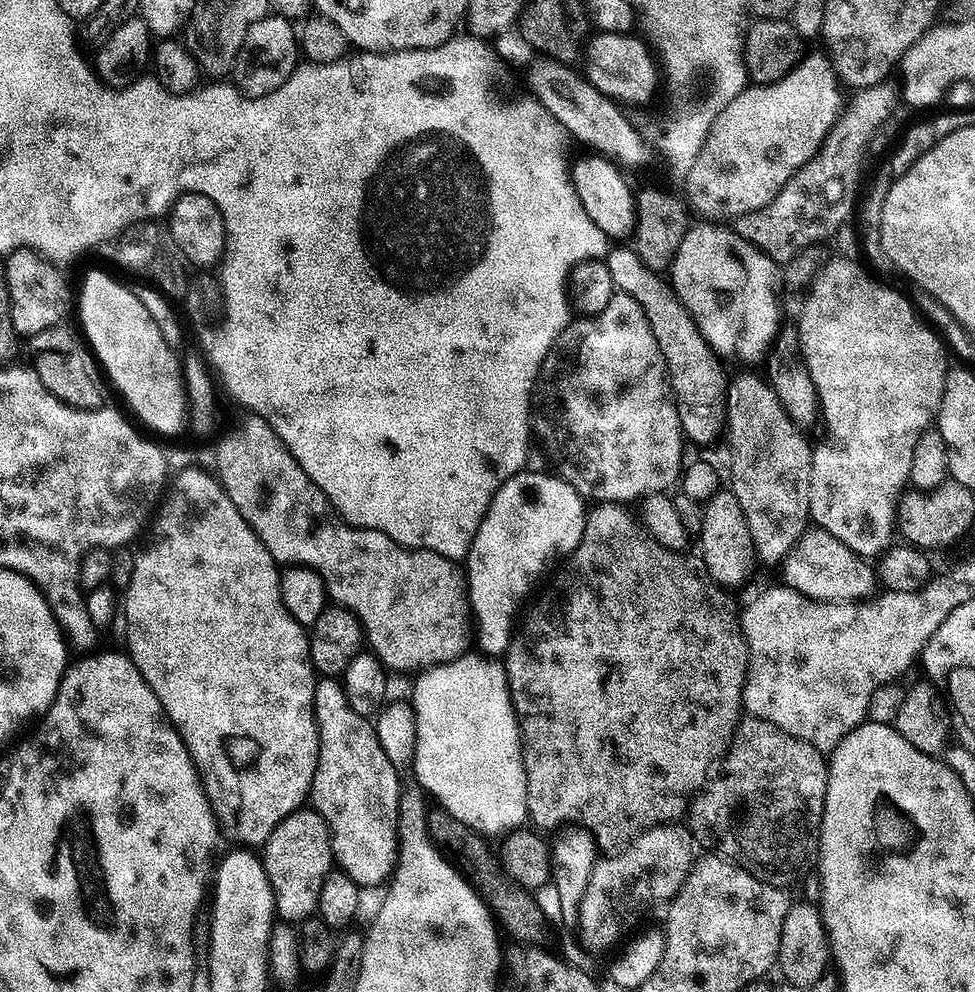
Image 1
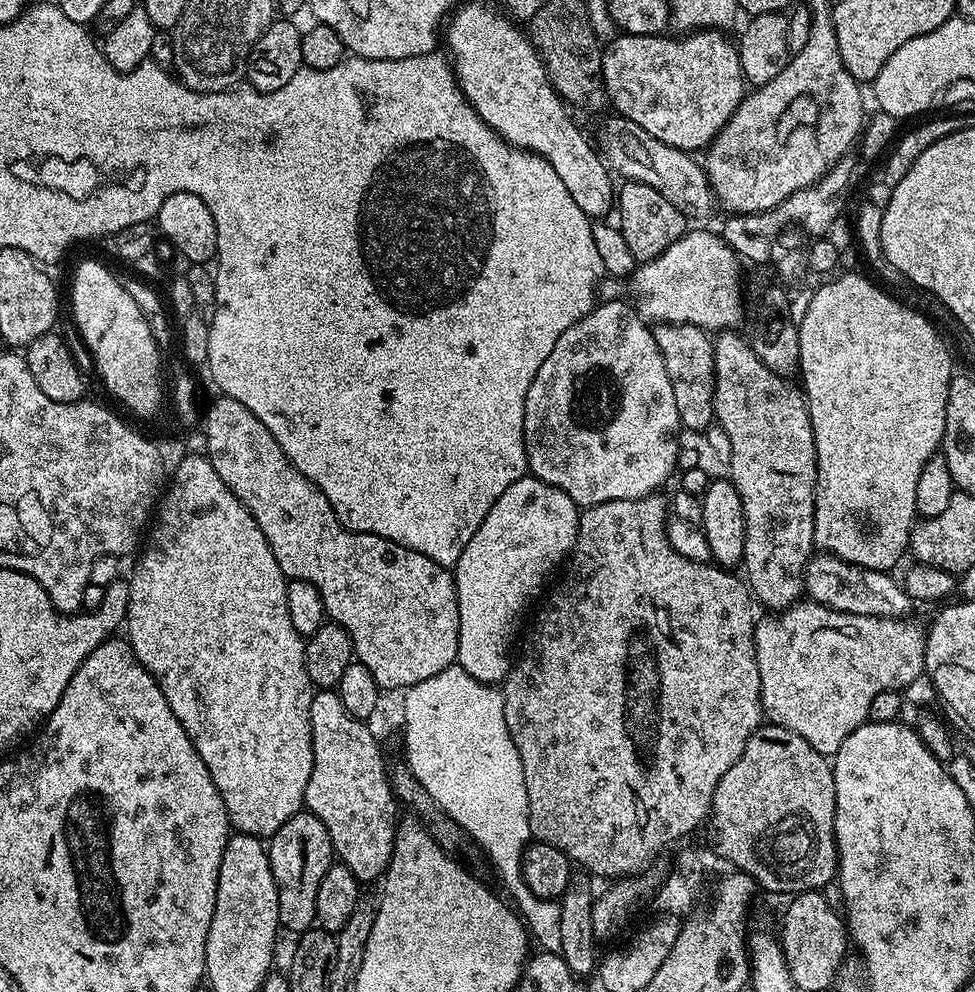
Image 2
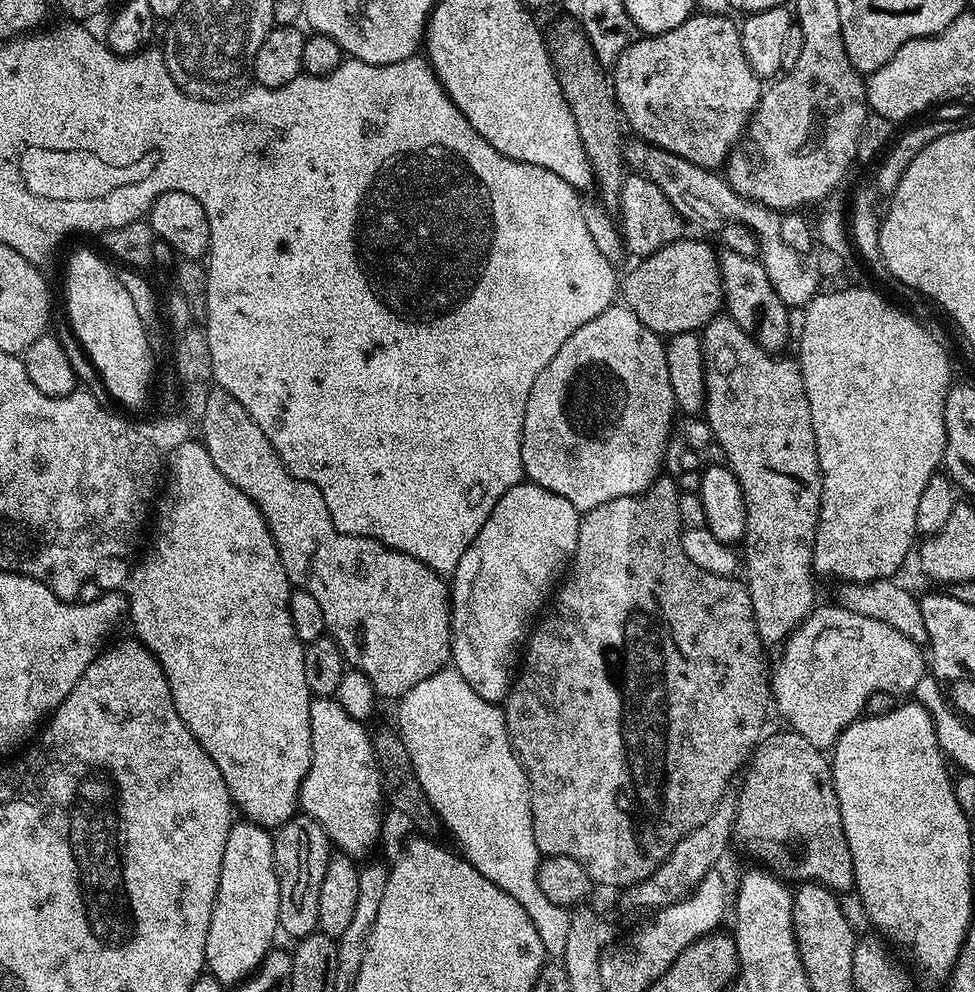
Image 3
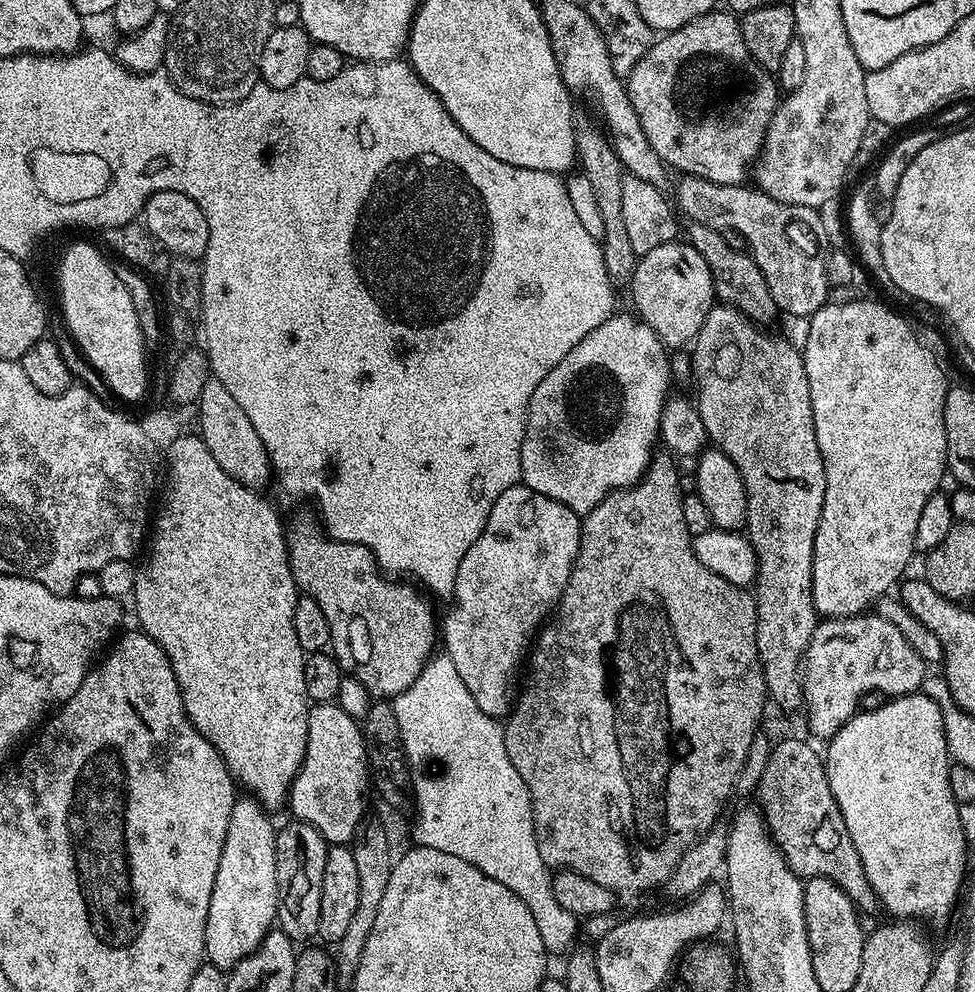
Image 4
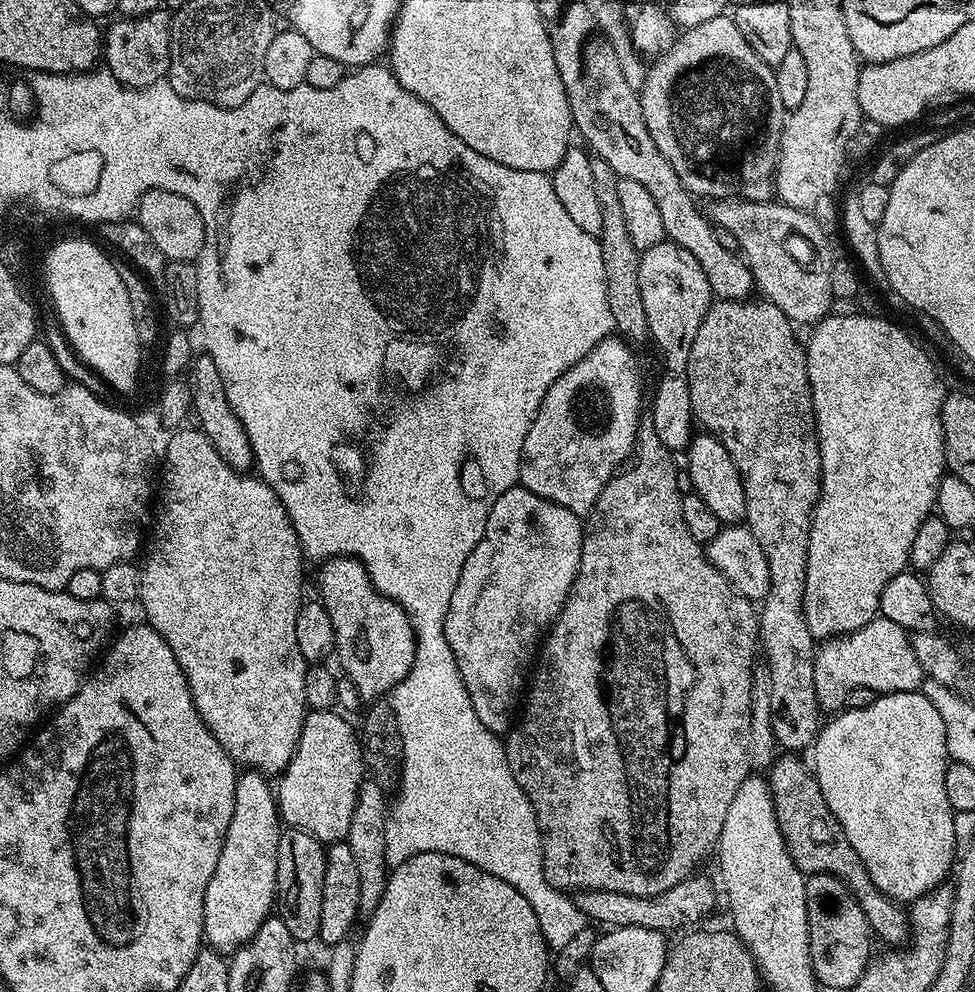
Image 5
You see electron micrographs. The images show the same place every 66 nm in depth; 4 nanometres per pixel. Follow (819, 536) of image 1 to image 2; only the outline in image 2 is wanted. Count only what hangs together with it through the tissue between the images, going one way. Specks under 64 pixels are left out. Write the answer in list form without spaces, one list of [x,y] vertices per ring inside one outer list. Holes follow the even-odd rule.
[[[816,554],[809,560],[804,577],[804,591],[815,603],[859,616],[908,618],[914,607],[912,597],[897,577],[895,580],[888,572],[863,568],[827,554]]]

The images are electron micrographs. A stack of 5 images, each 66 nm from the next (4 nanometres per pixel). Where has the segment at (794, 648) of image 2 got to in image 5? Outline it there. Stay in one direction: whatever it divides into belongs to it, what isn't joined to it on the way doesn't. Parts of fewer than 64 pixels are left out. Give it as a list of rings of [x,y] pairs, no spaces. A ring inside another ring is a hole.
[[[877,618],[871,620],[866,626],[862,626],[858,630],[849,632],[848,635],[839,638],[833,638],[823,641],[816,649],[816,661],[814,662],[814,686],[816,687],[816,697],[820,703],[821,709],[828,710],[828,708],[836,708],[832,710],[840,710],[845,707],[845,700],[855,687],[870,687],[878,694],[887,694],[889,692],[914,692],[917,691],[923,685],[926,677],[922,666],[918,666],[918,658],[914,656],[914,650],[912,649],[911,639],[906,638],[905,629],[902,629],[893,622],[893,620],[886,620],[883,618]]]

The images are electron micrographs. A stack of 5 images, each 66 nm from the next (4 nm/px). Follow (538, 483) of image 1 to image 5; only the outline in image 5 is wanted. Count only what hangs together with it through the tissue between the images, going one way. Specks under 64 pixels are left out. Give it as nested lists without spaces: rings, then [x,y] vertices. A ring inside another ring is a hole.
[[[517,486],[506,490],[506,494],[502,494],[502,498],[498,498],[498,502],[494,502],[494,510],[490,510],[490,514],[486,518],[486,530],[482,542],[478,542],[478,546],[474,546],[470,558],[466,558],[466,566],[462,566],[458,586],[454,586],[454,598],[450,598],[450,610],[446,614],[446,626],[442,629],[442,635],[446,638],[446,642],[450,642],[450,652],[454,654],[456,665],[462,674],[462,682],[470,694],[470,702],[474,702],[474,714],[478,714],[478,722],[482,726],[486,726],[488,732],[504,734],[513,727],[514,717],[517,715],[516,703],[519,700],[521,703],[522,693],[525,691],[526,681],[529,679],[530,669],[534,664],[534,657],[542,644],[542,637],[549,631],[550,626],[556,623],[562,606],[572,592],[572,583],[578,574],[580,565],[583,537],[584,524],[577,513],[566,510],[566,506],[558,506],[554,502],[534,494],[529,488]]]

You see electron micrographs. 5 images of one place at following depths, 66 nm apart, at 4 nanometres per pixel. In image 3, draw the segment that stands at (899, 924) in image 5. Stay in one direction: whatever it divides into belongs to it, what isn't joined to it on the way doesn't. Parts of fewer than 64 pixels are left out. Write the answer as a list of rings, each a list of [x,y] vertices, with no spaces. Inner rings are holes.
[[[791,730],[783,731],[774,733],[769,740],[761,739],[743,769],[732,840],[736,844],[740,843],[756,859],[753,861],[757,865],[763,866],[785,882],[811,882],[823,884],[837,894],[851,893],[854,888],[854,872],[850,846],[846,842],[842,826],[836,788],[832,785],[829,757],[821,749],[806,742],[802,734]]]

